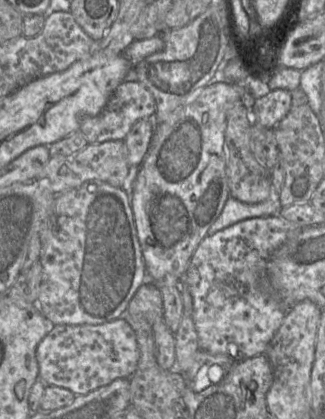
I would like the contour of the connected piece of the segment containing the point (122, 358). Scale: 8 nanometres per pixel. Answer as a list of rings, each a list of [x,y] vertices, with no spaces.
[[[125,317],[99,325],[54,325],[36,348],[39,379],[85,395],[119,378],[130,378],[139,360],[136,335]]]

